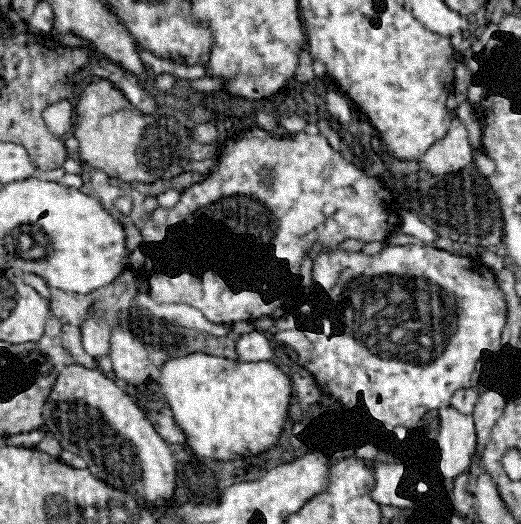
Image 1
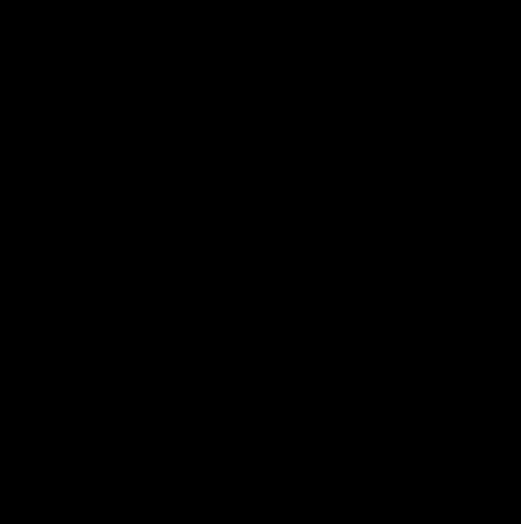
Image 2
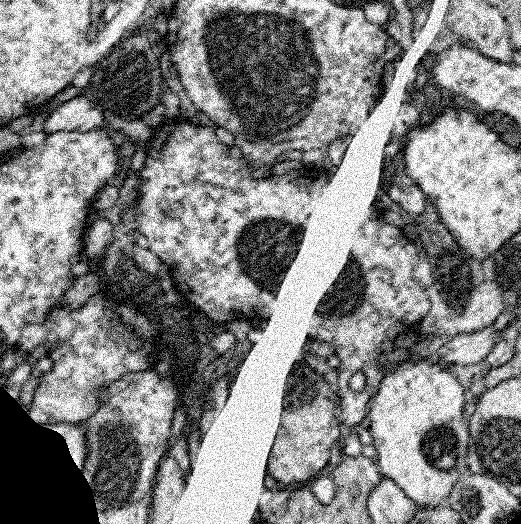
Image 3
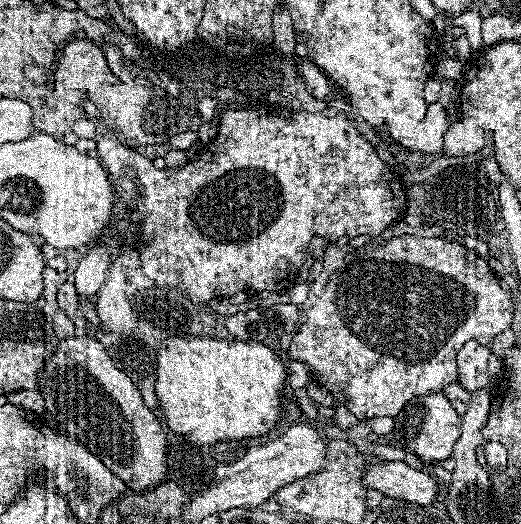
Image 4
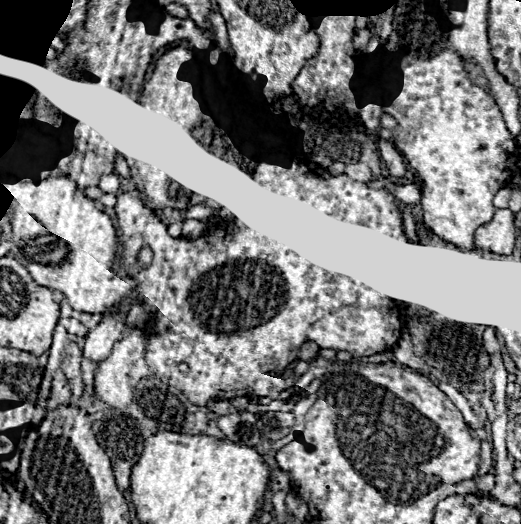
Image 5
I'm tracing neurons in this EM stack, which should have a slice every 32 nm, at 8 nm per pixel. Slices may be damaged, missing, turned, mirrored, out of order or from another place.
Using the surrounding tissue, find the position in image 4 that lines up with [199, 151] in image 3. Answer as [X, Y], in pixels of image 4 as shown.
[366, 210]

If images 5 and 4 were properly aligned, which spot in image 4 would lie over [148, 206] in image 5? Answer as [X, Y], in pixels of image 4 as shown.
[128, 146]

